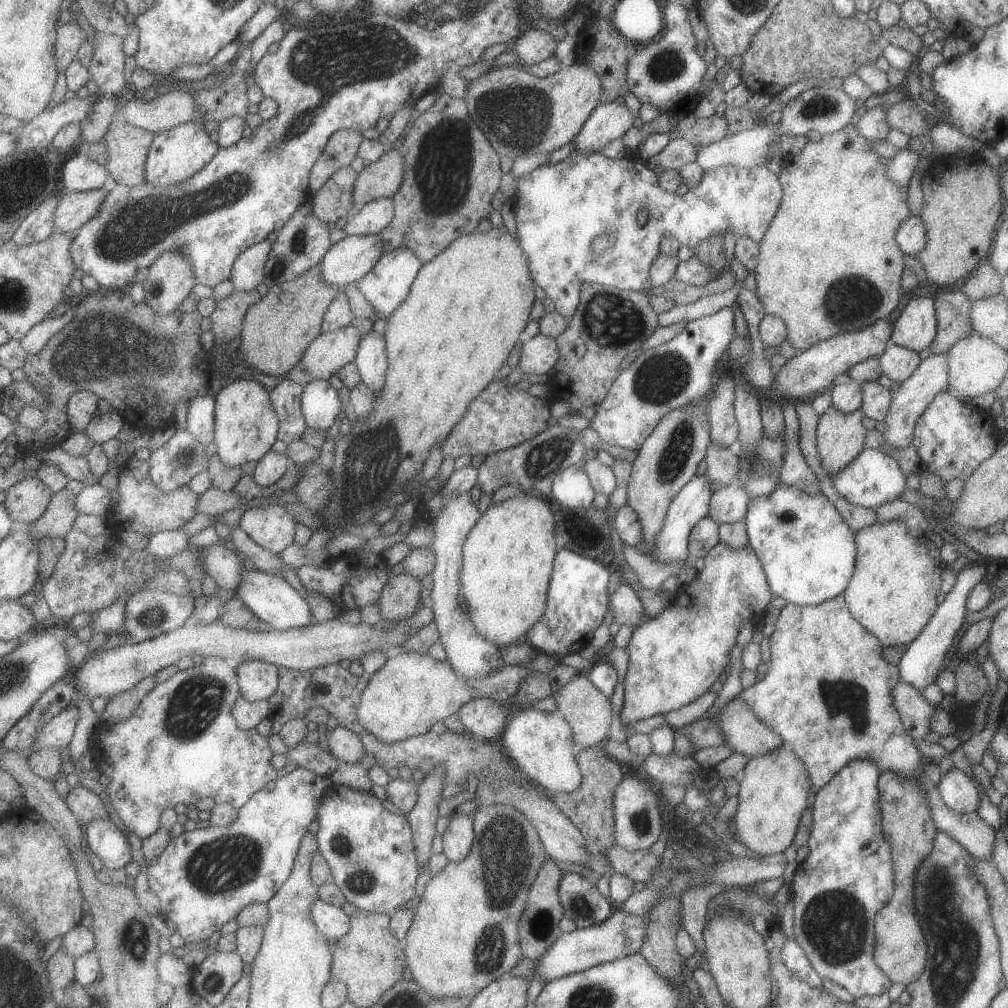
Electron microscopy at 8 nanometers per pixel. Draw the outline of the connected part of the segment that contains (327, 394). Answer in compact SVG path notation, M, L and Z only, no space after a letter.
M315 380L305 387L303 409L310 427L330 430L342 410L342 398L338 388L328 380Z

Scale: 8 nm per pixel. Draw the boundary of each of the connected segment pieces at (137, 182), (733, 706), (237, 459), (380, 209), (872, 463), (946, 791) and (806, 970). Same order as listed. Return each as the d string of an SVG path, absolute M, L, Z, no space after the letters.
M119 116L107 134L110 147L108 170L120 185L137 187L148 181L150 153L157 134L130 124Z
M740 696L728 700L726 706L712 720L718 720L718 726L726 738L726 746L749 759L778 750L783 740L756 718L756 714L753 714Z
M246 375L237 378L221 390L221 393L217 396L216 418L218 418L218 430L215 440L218 446L217 453L224 460L224 464L232 466L232 468L244 466L252 460L261 461L264 456L272 451L281 433L282 422L273 403L272 392L258 380L248 380Z
M384 197L366 204L359 212L355 211L344 228L348 235L378 235L384 232L396 218L395 198Z
M868 447L864 449L844 470L832 476L832 484L836 492L847 498L852 504L864 508L876 508L900 498L906 490L906 484L911 480L900 469L898 462L884 453L880 448Z
M954 767L940 778L938 792L948 808L960 814L970 814L978 808L978 786L981 784Z
M794 939L786 940L784 946L780 948L780 956L782 956L782 962L786 964L786 968L798 978L804 980L806 984L810 984L812 988L822 987L823 978L814 970L806 952L802 950L798 941Z

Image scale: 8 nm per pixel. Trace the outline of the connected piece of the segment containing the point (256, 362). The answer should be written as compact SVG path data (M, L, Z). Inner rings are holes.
M318 264L296 280L275 286L262 302L248 311L244 332L241 334L241 358L247 366L272 376L287 378L289 372L304 360L314 340L324 332L327 312L340 296L342 286L328 284L322 276L324 264Z

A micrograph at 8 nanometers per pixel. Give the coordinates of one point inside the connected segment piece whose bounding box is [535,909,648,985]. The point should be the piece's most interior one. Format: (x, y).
(622, 935)

